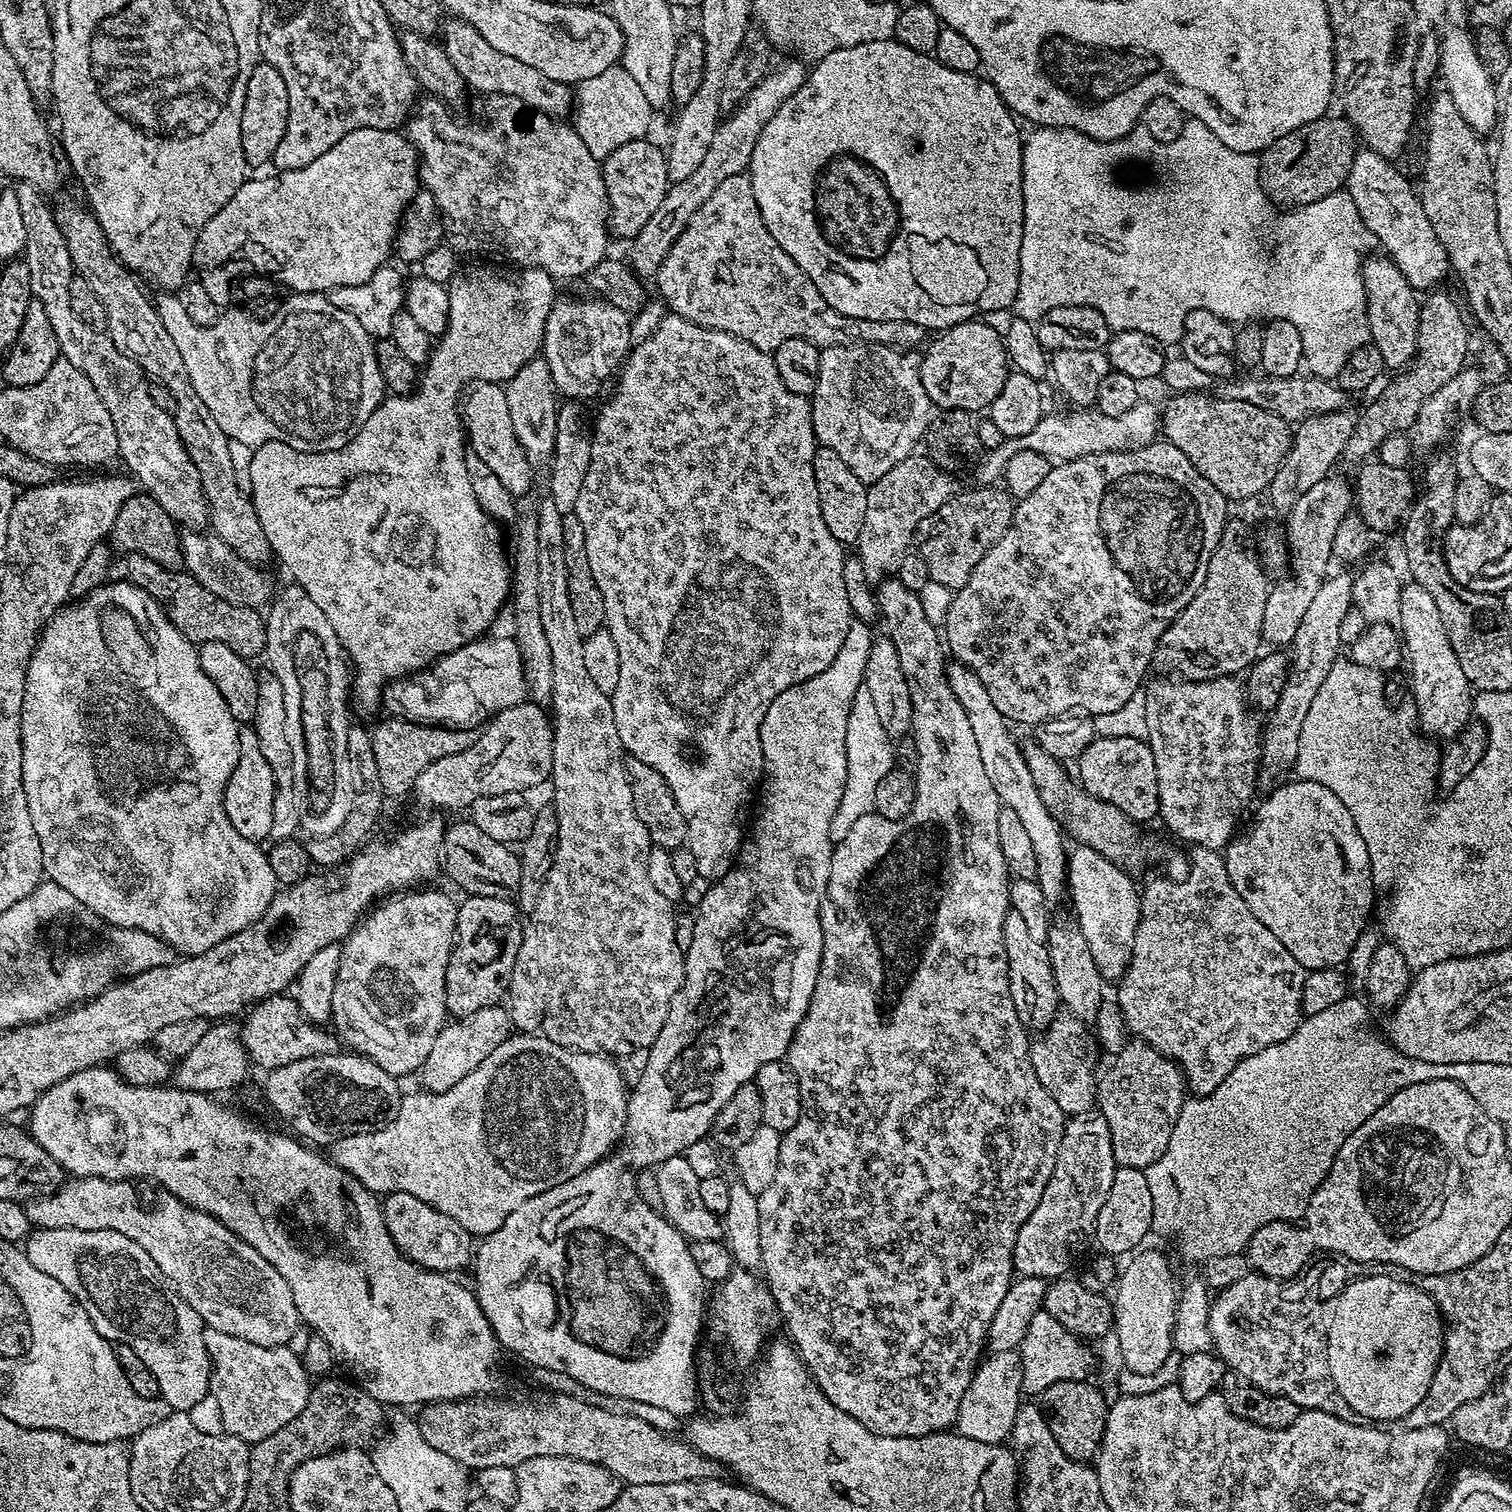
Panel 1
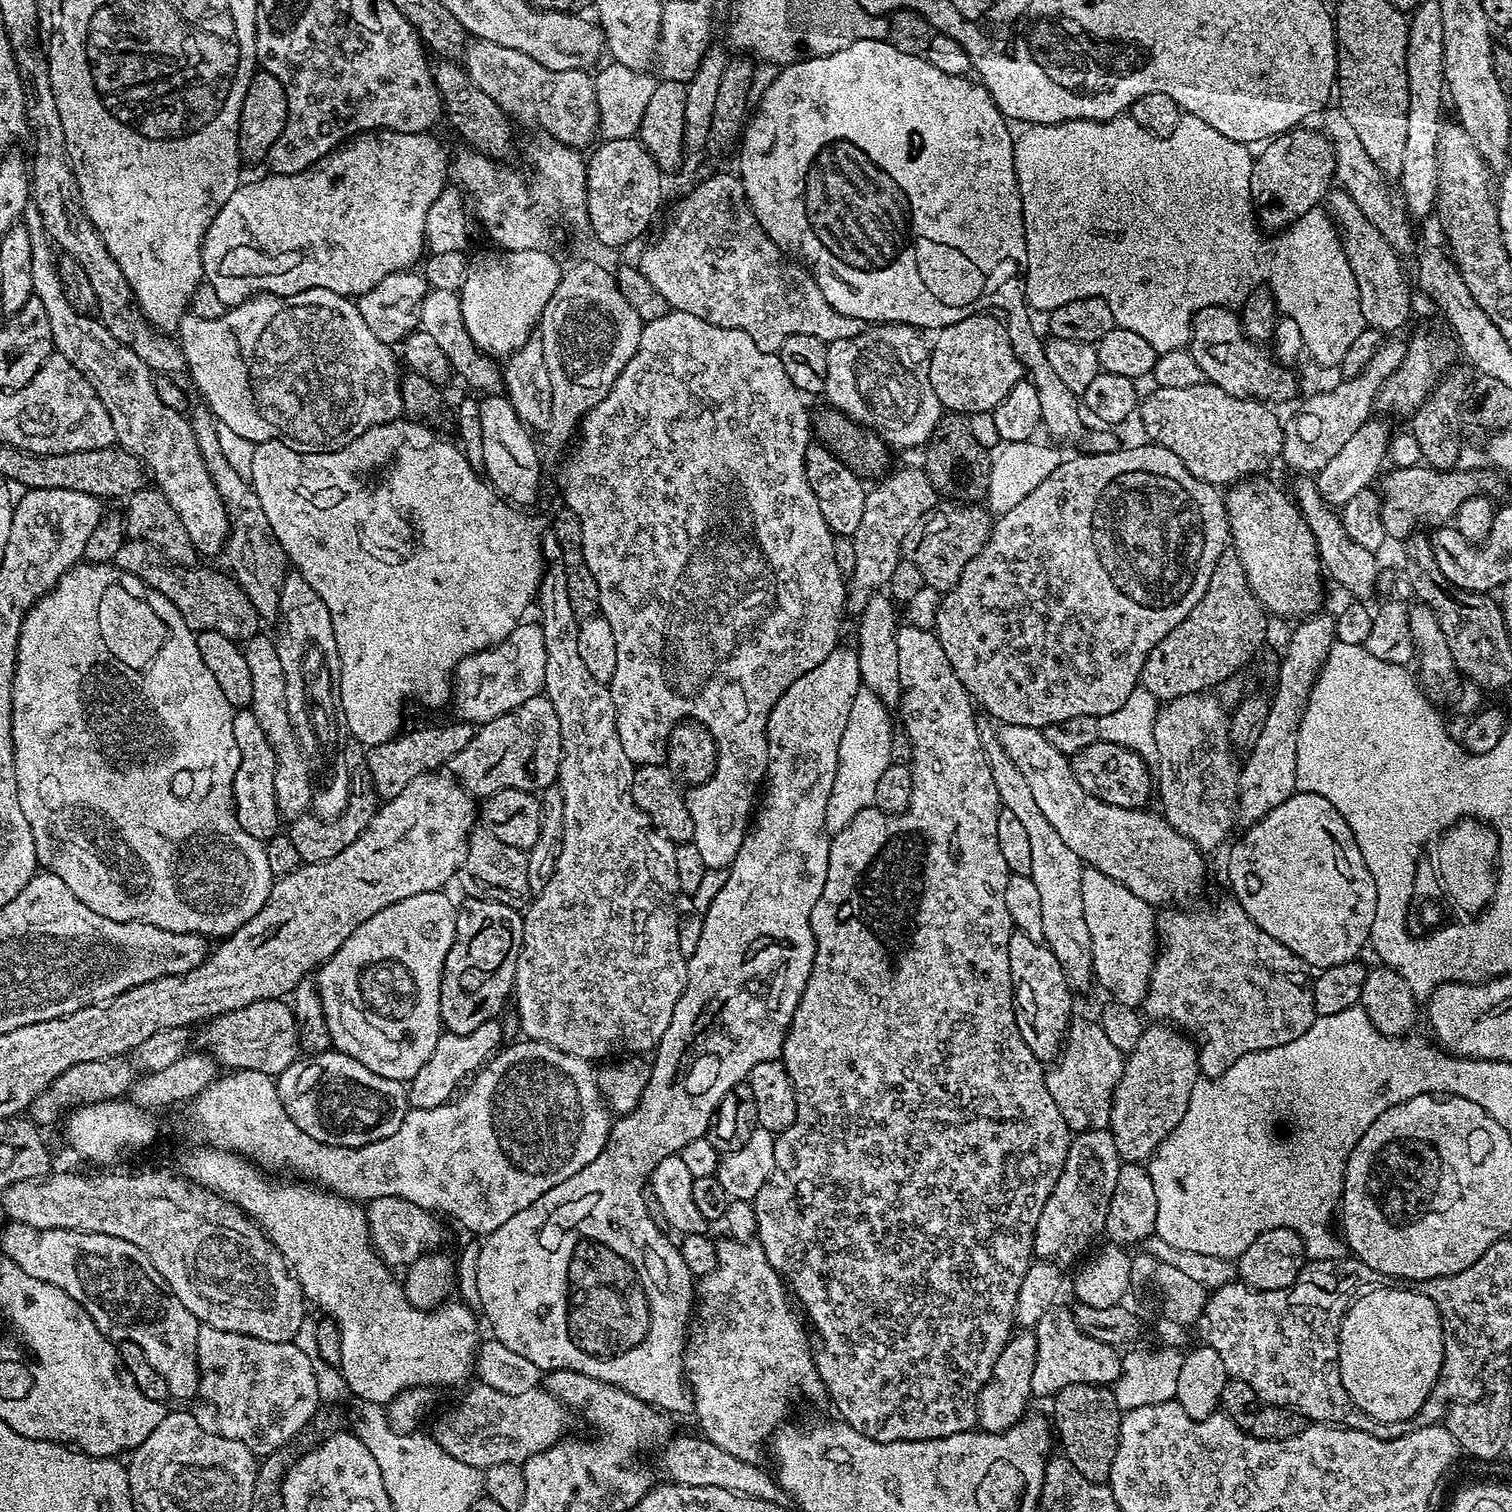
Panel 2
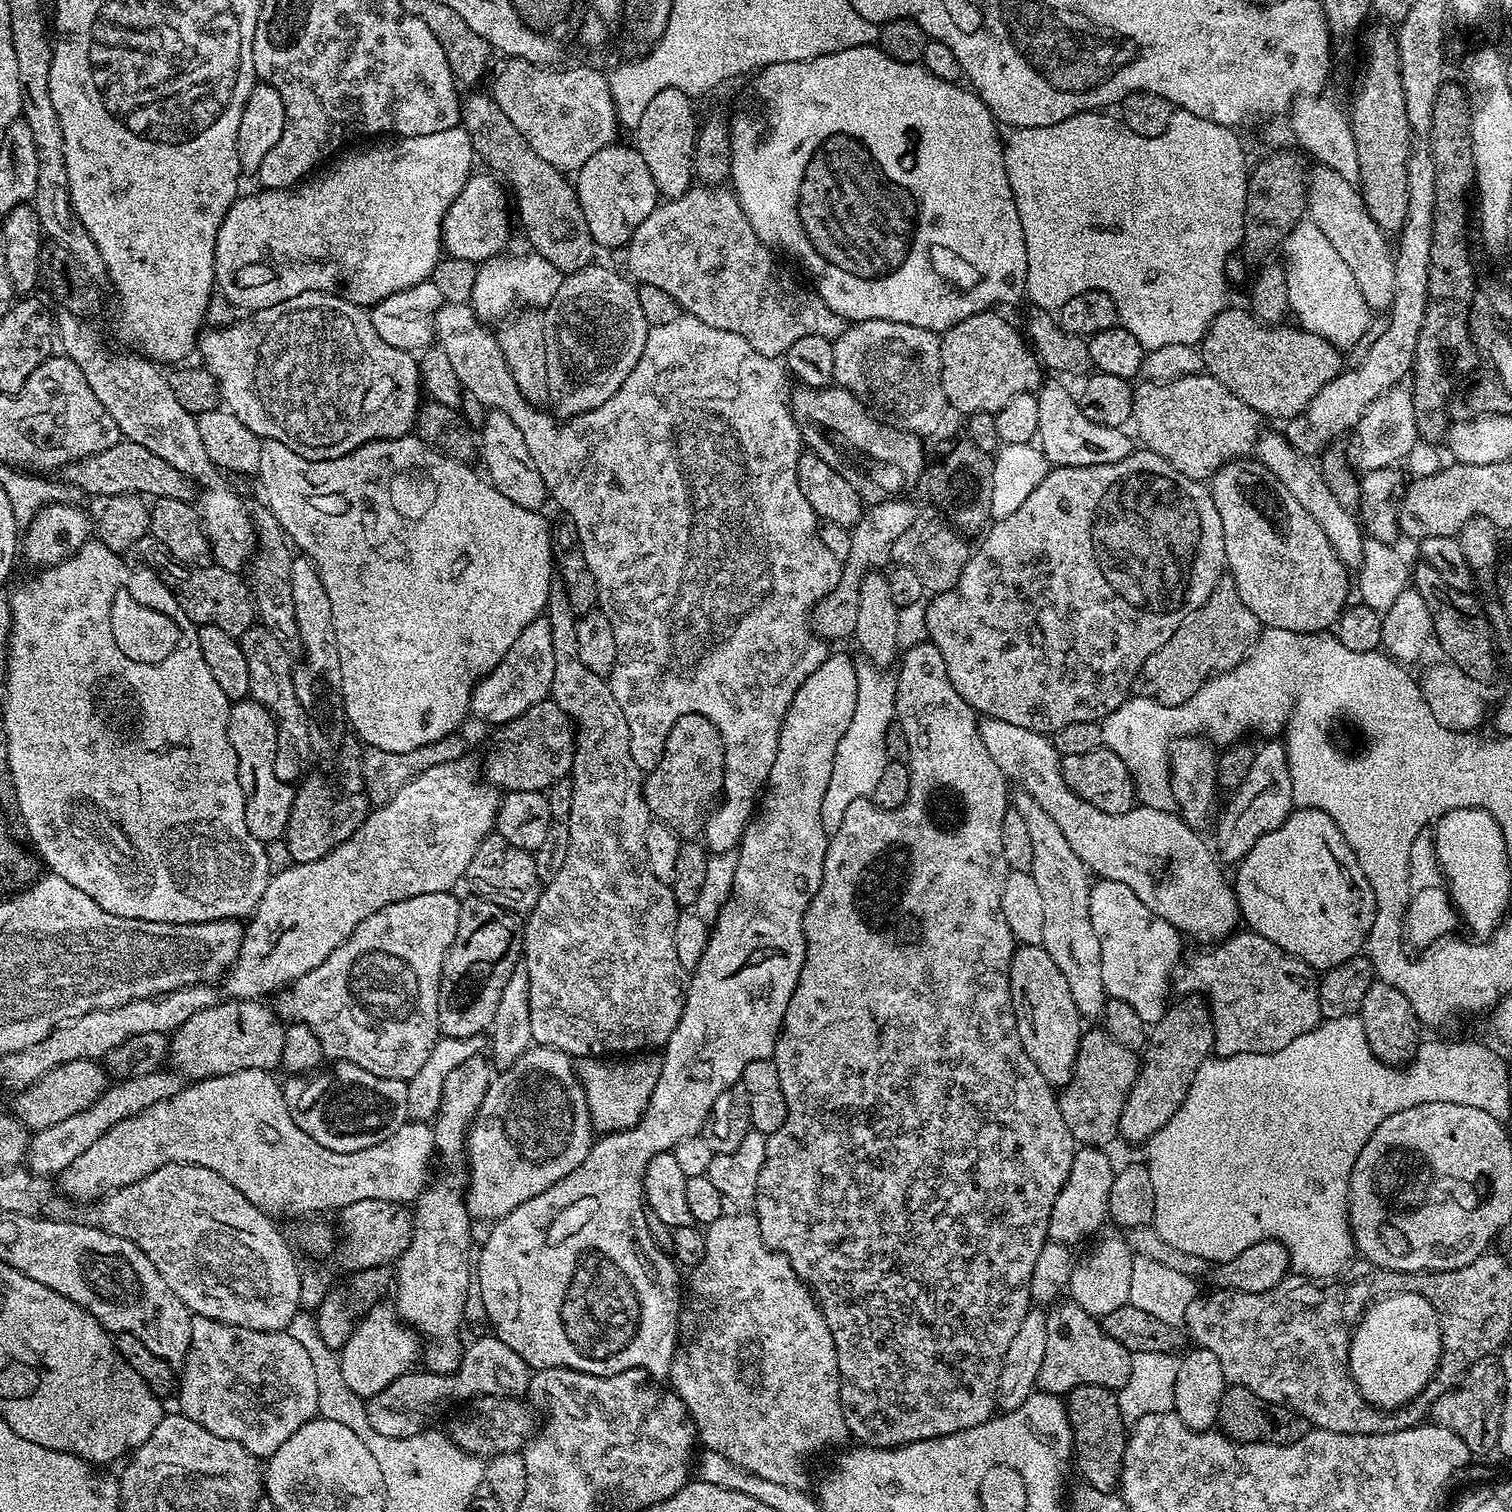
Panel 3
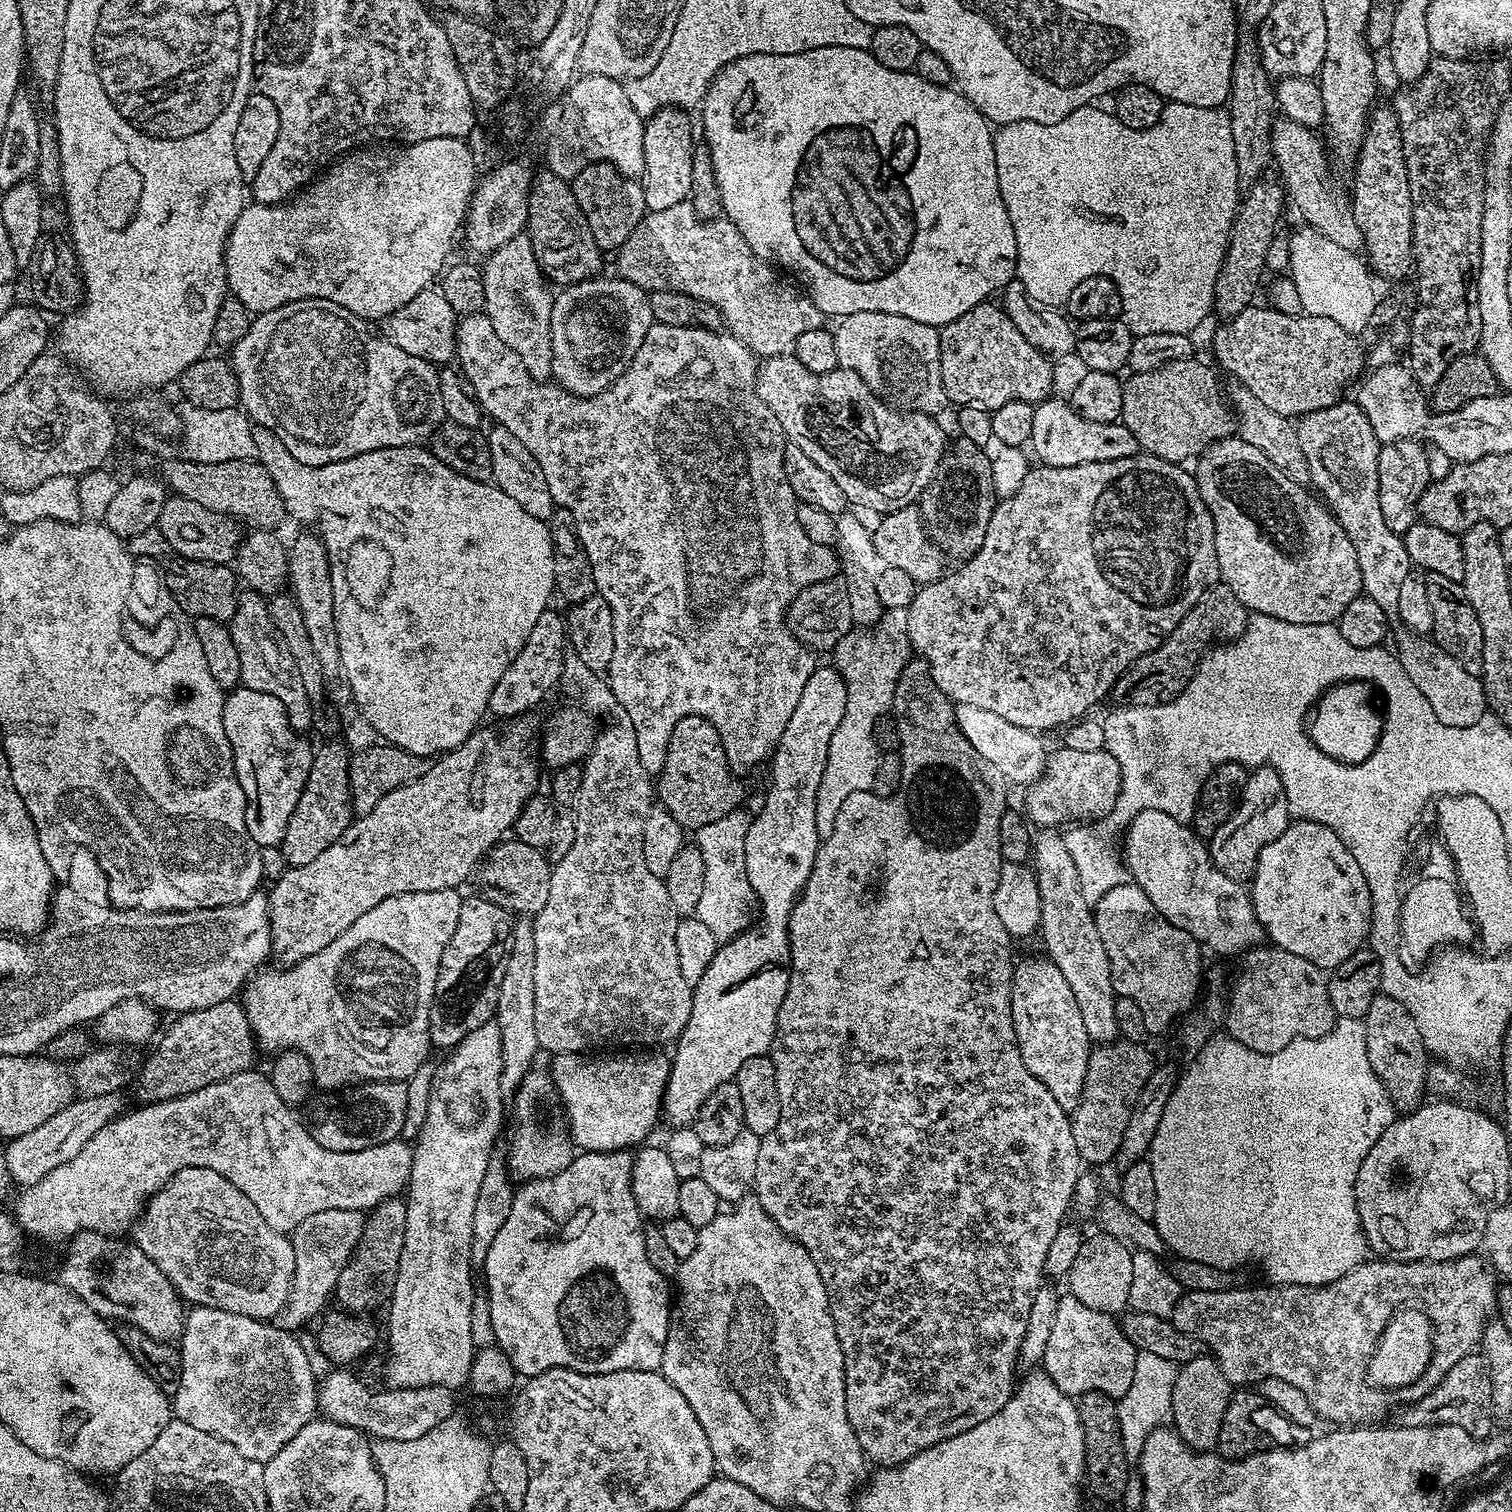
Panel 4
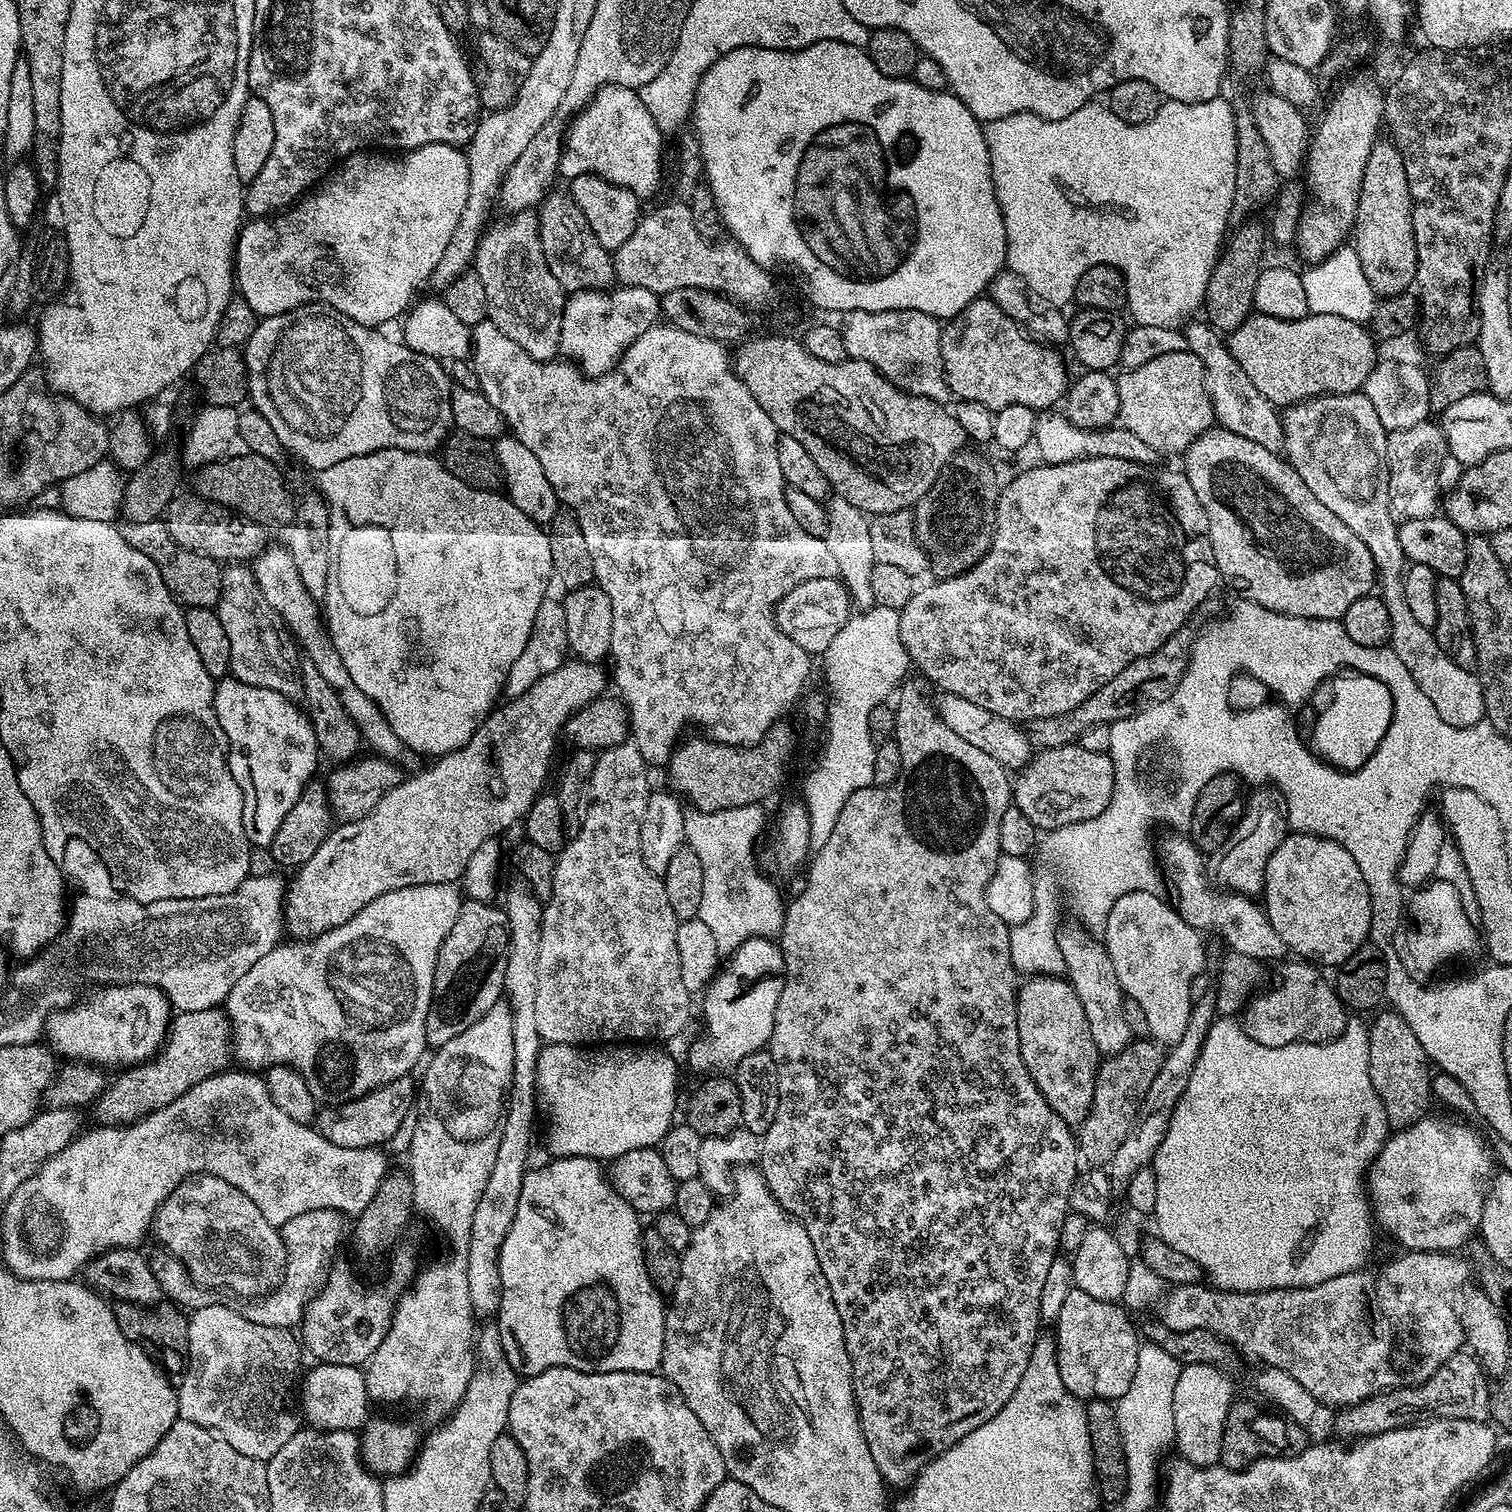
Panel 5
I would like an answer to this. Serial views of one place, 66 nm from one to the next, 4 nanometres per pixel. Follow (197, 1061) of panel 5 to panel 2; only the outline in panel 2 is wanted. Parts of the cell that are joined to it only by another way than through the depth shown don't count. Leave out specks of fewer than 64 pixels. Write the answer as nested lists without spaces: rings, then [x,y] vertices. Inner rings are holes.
[[[287,999],[250,1002],[242,1010],[230,1010],[207,1021],[200,1030],[199,1047],[224,1070],[262,1070],[262,1074],[275,1078],[301,1055],[300,1032]]]

